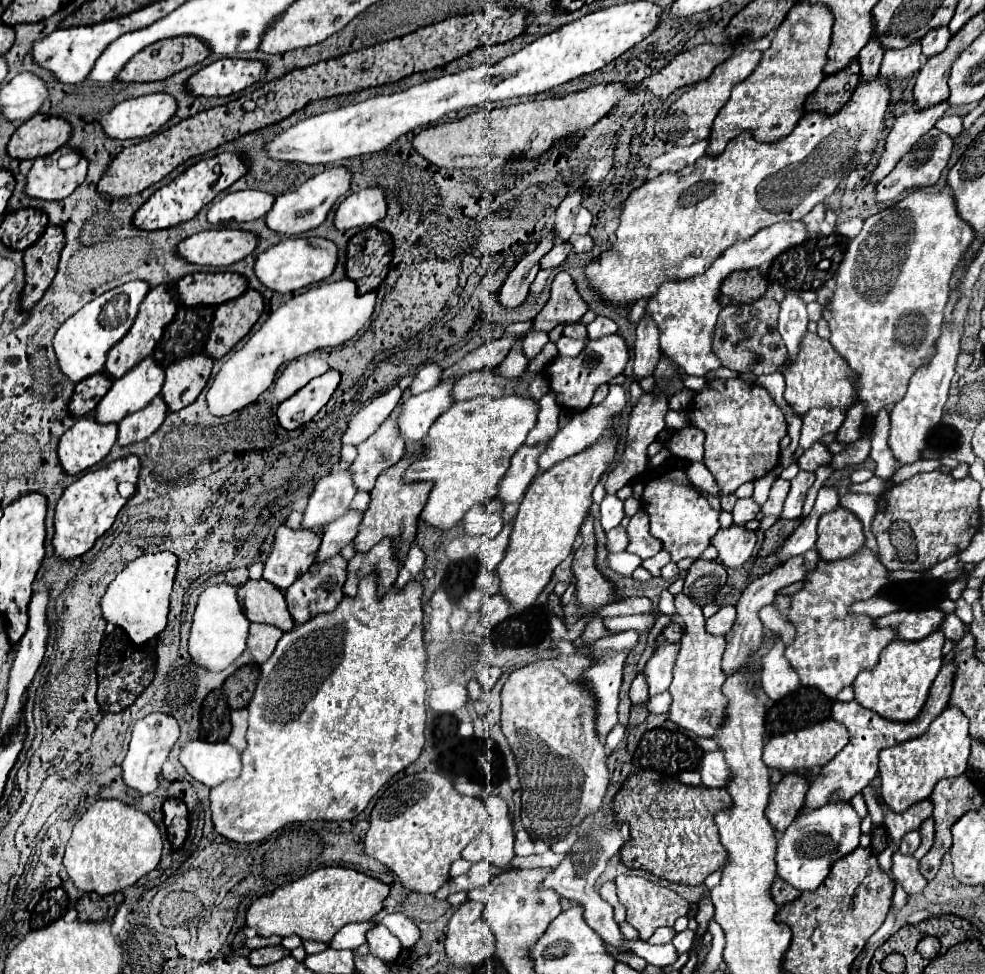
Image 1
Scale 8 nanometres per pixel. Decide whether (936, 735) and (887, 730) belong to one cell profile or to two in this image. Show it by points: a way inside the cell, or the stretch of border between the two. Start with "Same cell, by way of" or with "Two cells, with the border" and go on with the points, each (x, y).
Two cells, with the border (877, 776), (879, 754), (882, 749), (895, 747), (900, 745), (900, 743), (921, 737), (930, 728), (930, 723), (948, 706)

